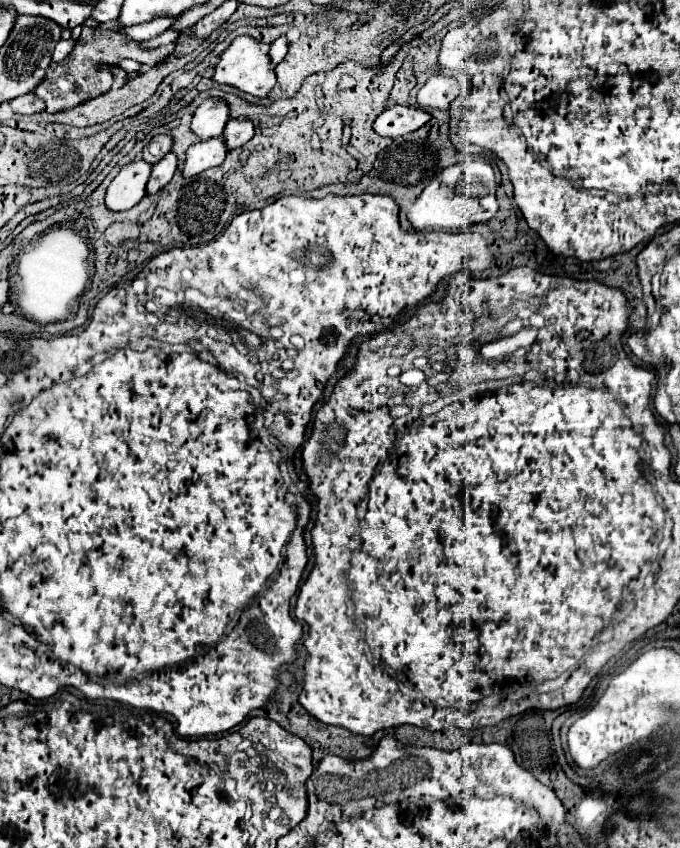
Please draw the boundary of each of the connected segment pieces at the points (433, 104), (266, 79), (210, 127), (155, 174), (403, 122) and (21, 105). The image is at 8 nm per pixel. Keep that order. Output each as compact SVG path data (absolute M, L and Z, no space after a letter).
M430 76L426 84L418 90L416 100L422 108L448 110L450 102L458 96L458 82L448 76Z
M238 36L232 40L232 44L222 52L212 78L218 84L236 86L238 90L244 90L258 98L264 98L276 84L276 72L274 72L274 64L270 60L270 56L268 56L268 52L262 52L262 42L254 40L252 36Z
M208 98L194 112L192 132L198 134L202 140L216 138L216 136L224 134L224 126L226 126L228 120L230 120L228 104L224 100Z
M168 152L160 162L156 162L152 170L152 178L148 180L148 194L162 190L172 180L176 168L178 168L178 156L174 152Z
M390 106L374 122L374 130L380 136L398 138L408 132L418 130L430 120L430 114L422 108L412 106Z
M32 92L10 100L10 106L18 114L38 114L44 110L44 102L40 102L40 98L36 98Z

